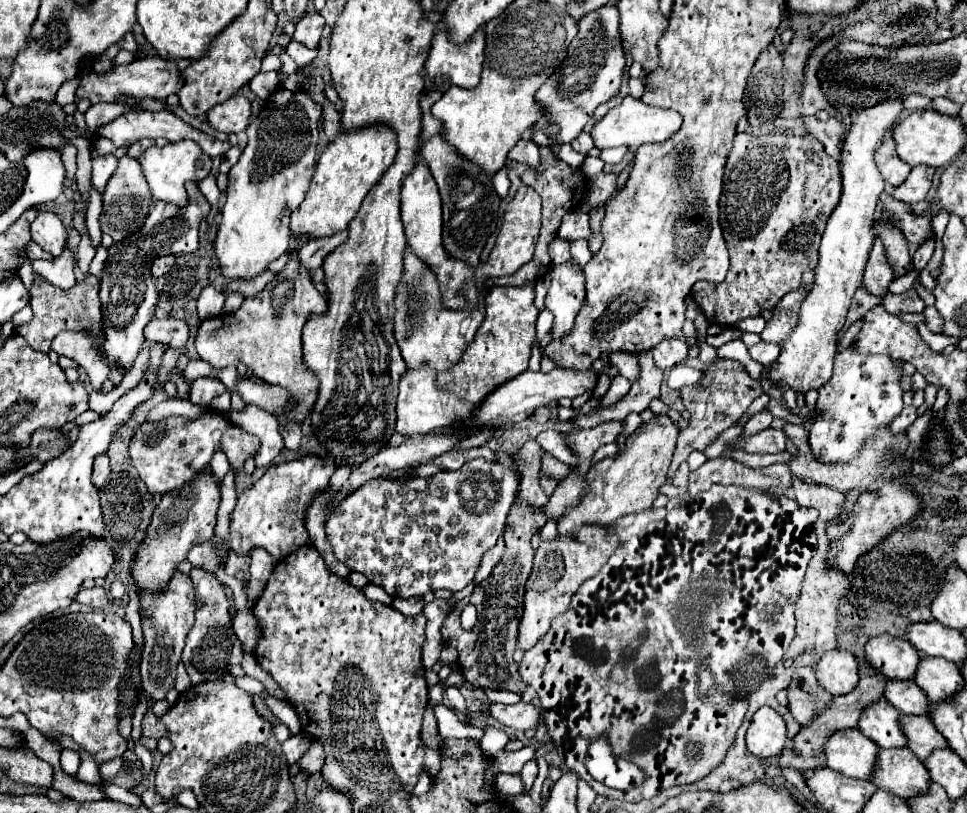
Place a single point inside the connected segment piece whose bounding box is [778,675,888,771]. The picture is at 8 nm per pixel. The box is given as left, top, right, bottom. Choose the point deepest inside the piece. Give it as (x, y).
(806, 751)

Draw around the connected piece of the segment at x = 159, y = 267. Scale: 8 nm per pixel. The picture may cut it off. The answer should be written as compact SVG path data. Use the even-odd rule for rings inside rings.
M164 255L164 257L158 257L158 259L154 261L154 265L152 265L152 275L154 275L154 277L164 275L174 263L176 263L176 255Z

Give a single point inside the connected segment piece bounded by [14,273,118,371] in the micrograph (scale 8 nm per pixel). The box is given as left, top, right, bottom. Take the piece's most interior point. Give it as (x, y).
(76, 308)

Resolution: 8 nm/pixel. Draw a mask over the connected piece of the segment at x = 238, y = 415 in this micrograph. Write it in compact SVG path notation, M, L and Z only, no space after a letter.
M246 407L244 411L230 411L234 425L256 435L260 439L260 451L256 455L256 467L268 467L272 459L282 451L284 441L278 431L278 419L256 407Z

